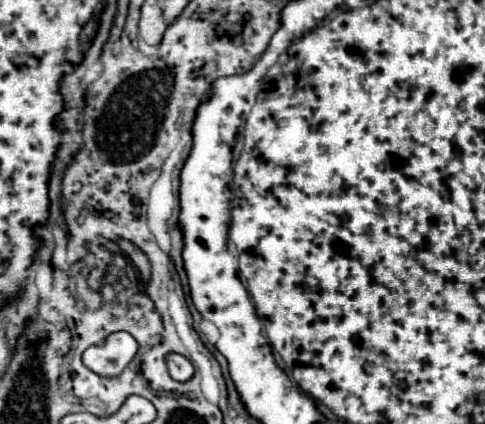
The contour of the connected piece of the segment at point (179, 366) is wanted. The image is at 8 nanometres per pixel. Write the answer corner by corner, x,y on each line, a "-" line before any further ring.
175,352
167,355
166,364
171,378
177,380
177,382
187,382
195,372
193,364
185,356
175,354

